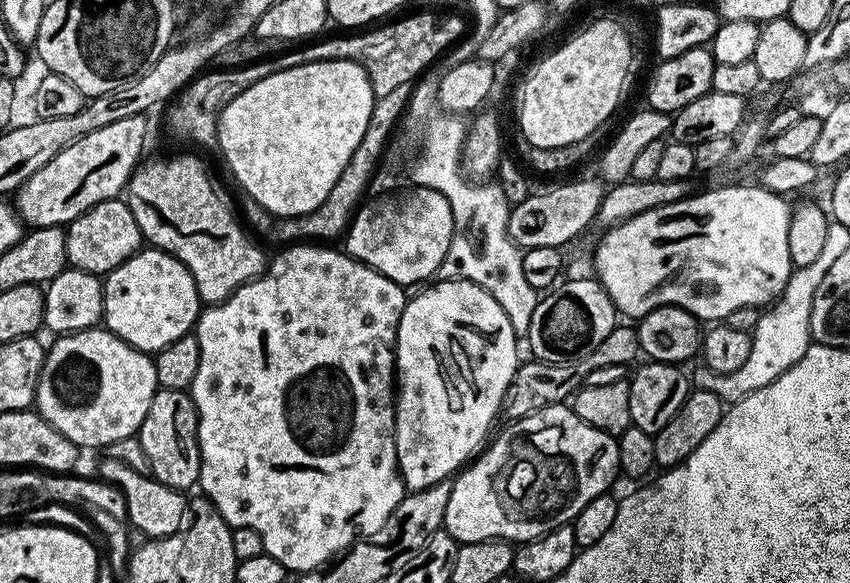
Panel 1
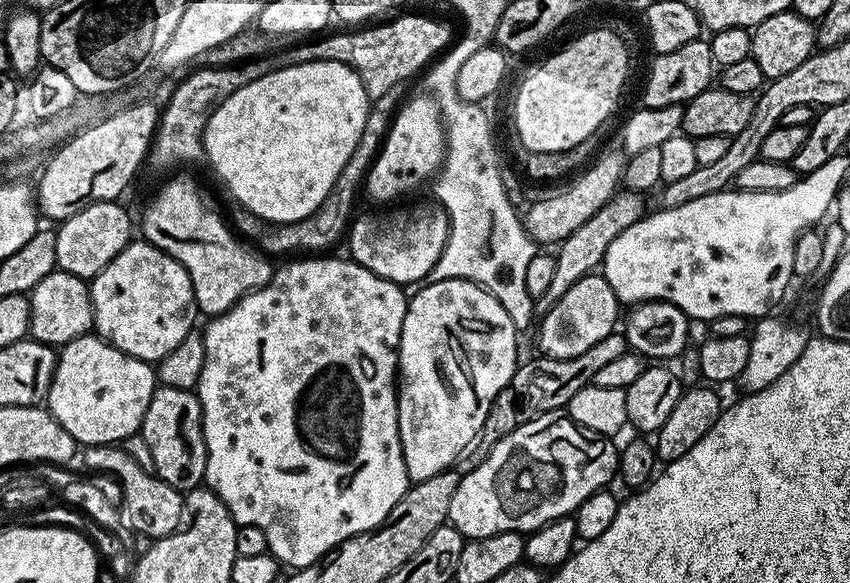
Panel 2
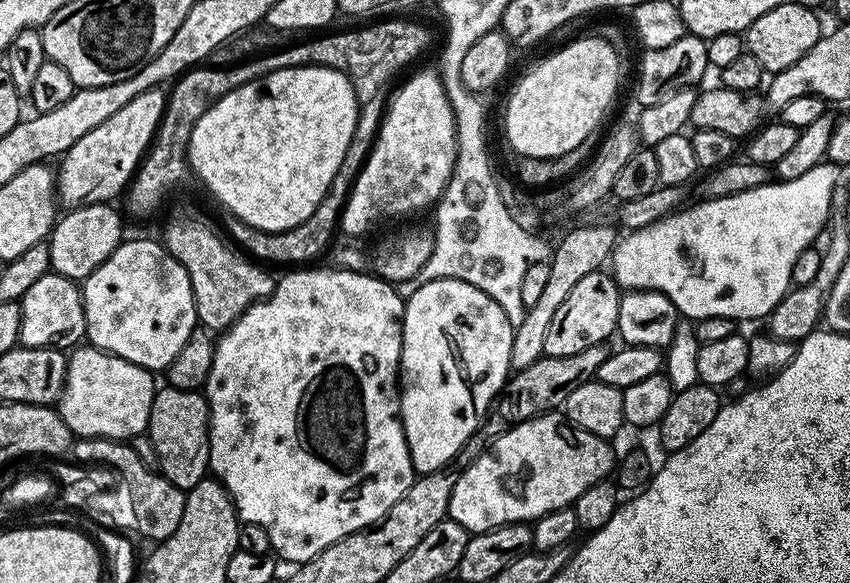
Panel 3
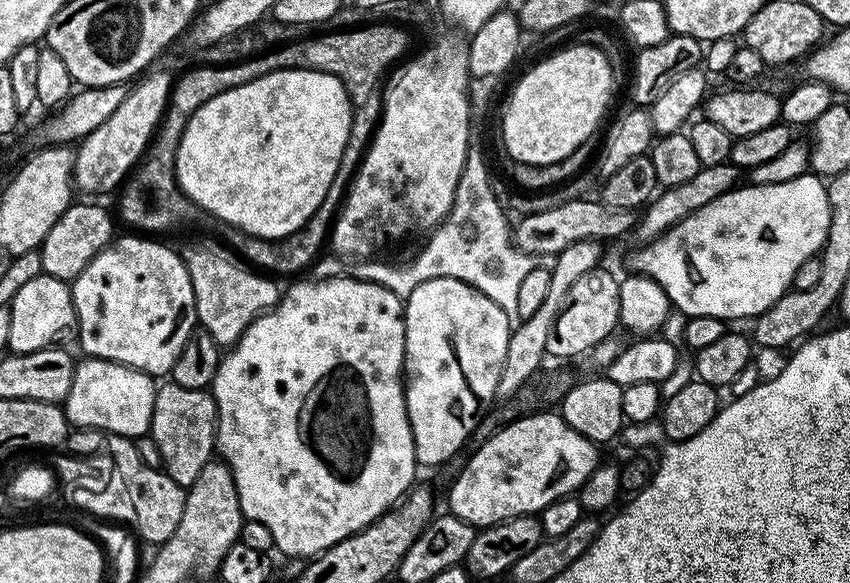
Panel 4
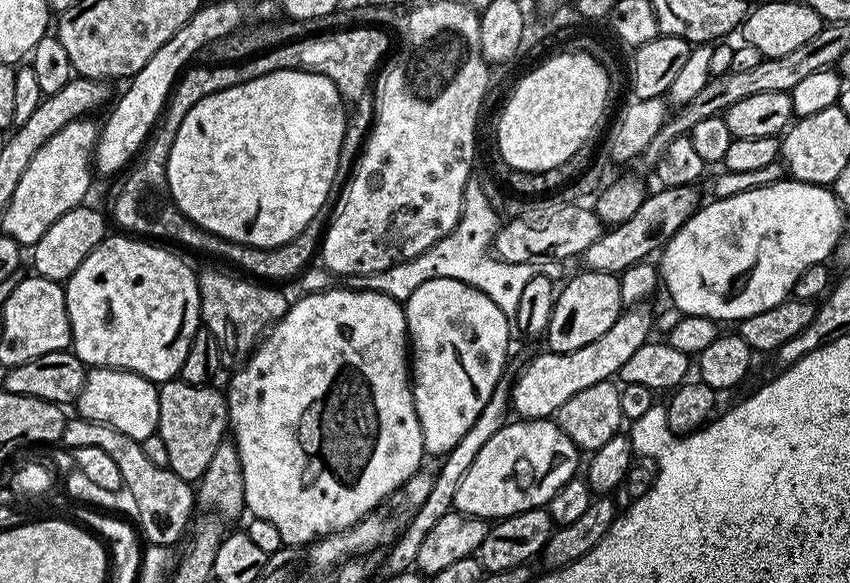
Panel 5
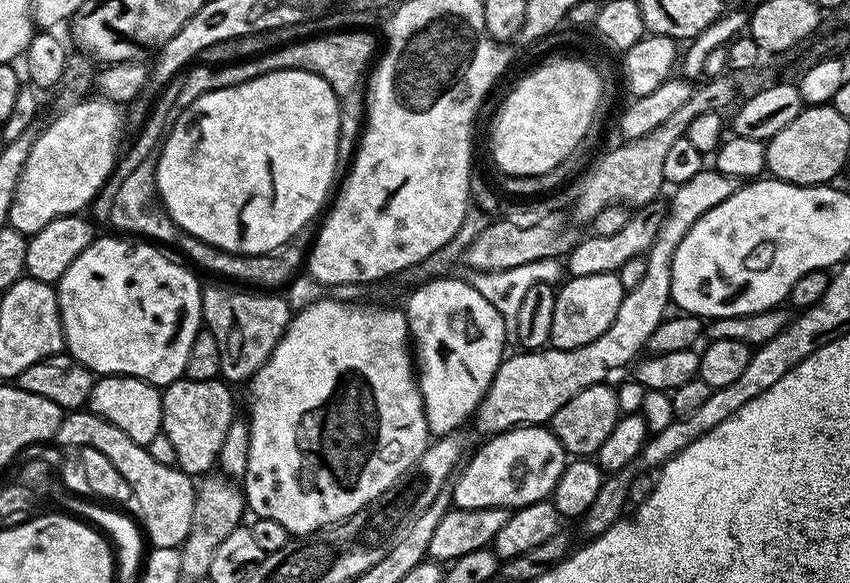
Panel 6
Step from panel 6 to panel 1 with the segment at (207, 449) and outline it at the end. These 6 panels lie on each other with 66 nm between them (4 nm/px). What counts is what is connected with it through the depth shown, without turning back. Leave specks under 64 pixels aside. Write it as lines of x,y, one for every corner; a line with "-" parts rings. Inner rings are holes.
157,387
150,410
146,410
146,418
142,418
138,435
155,480
177,490
197,487
200,478
198,414
188,392

